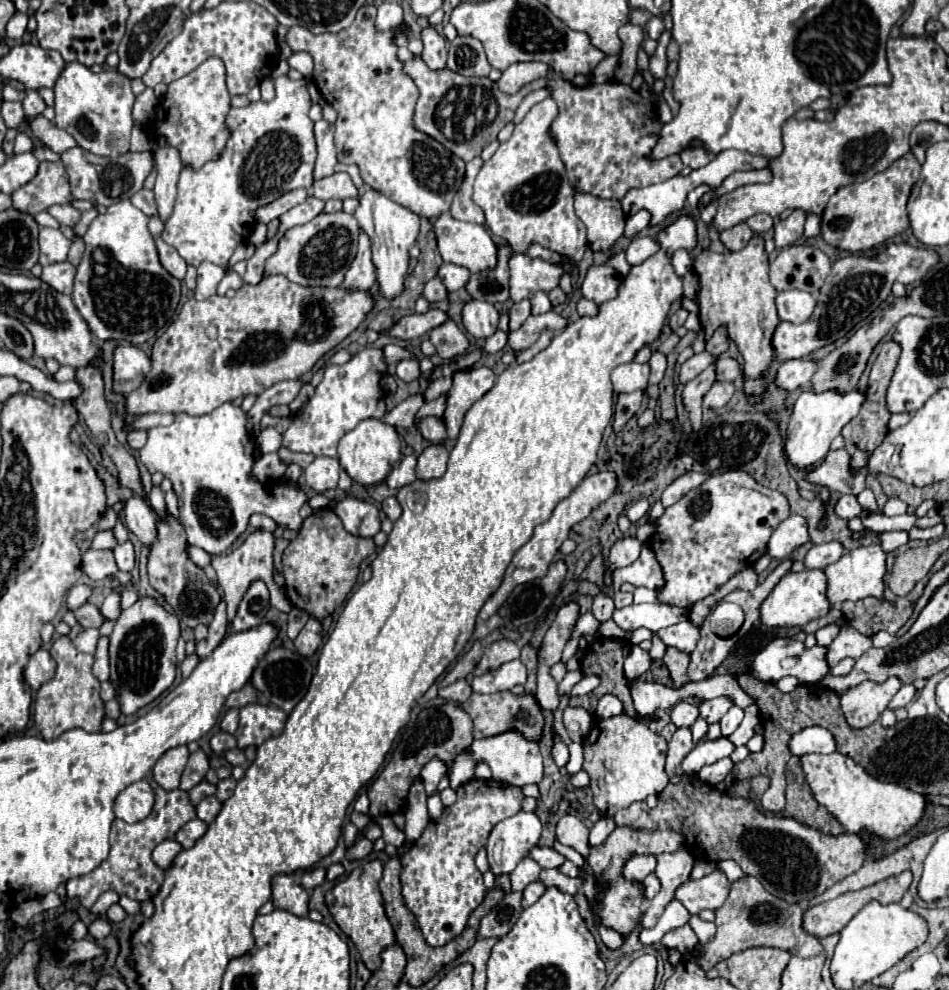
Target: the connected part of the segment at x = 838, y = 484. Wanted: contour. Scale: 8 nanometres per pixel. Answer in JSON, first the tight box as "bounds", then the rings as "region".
{"bounds":[806,449,866,495],"region":[[[838,449],[838,451],[830,451],[826,455],[826,459],[818,465],[814,465],[808,475],[806,481],[814,483],[814,485],[826,485],[832,491],[838,493],[852,493],[858,495],[864,489],[864,477],[866,477],[866,469],[862,469],[858,475],[850,473],[850,457],[846,453],[846,449]]]}

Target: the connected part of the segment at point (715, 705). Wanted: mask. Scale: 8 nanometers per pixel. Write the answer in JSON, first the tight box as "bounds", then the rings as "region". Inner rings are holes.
{"bounds":[700,697,734,723],"region":[[[716,697],[710,701],[704,701],[700,705],[700,717],[706,719],[706,723],[718,723],[722,715],[734,705],[732,697]]]}

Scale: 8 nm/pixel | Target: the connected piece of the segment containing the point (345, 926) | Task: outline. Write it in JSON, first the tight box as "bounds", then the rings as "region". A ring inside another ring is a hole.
{"bounds":[326,859,396,971],"region":[[[374,859],[374,861],[368,861],[360,867],[356,867],[344,881],[334,885],[326,895],[326,905],[328,905],[334,921],[352,939],[352,943],[360,951],[362,961],[366,963],[366,967],[370,971],[380,967],[382,949],[396,943],[394,929],[392,929],[386,913],[384,913],[382,895],[380,895],[380,889],[378,889],[380,877],[382,877],[382,861]]]}

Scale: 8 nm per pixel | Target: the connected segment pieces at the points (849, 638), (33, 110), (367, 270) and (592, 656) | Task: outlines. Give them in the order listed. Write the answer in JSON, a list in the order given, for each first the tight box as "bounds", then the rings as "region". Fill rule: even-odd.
[{"bounds":[828,625,872,665],"region":[[[842,625],[838,637],[832,641],[832,645],[828,647],[828,663],[836,665],[838,661],[852,657],[852,659],[860,659],[868,649],[872,647],[872,639],[866,635],[860,635],[854,627],[850,625]]]},{"bounds":[22,91,46,119],"region":[[[28,91],[26,93],[26,99],[22,101],[22,105],[24,105],[24,113],[26,113],[28,119],[34,119],[34,117],[42,115],[42,111],[46,109],[46,103],[40,97],[38,91]]]},{"bounds":[342,233,376,291],"region":[[[360,233],[360,245],[358,245],[358,255],[352,261],[344,281],[342,281],[342,289],[348,291],[368,291],[376,281],[376,271],[372,265],[372,253],[370,253],[370,241],[368,237],[364,237],[364,233]]]},{"bounds":[570,637,636,717],"region":[[[598,637],[592,645],[588,645],[582,653],[582,659],[580,659],[582,673],[584,675],[598,675],[602,679],[602,683],[586,697],[570,697],[570,705],[584,707],[590,713],[594,713],[596,701],[602,695],[612,693],[624,703],[626,713],[630,717],[636,715],[634,705],[632,705],[632,697],[630,697],[630,683],[624,677],[622,663],[624,663],[624,649],[622,649],[620,641]]]}]

